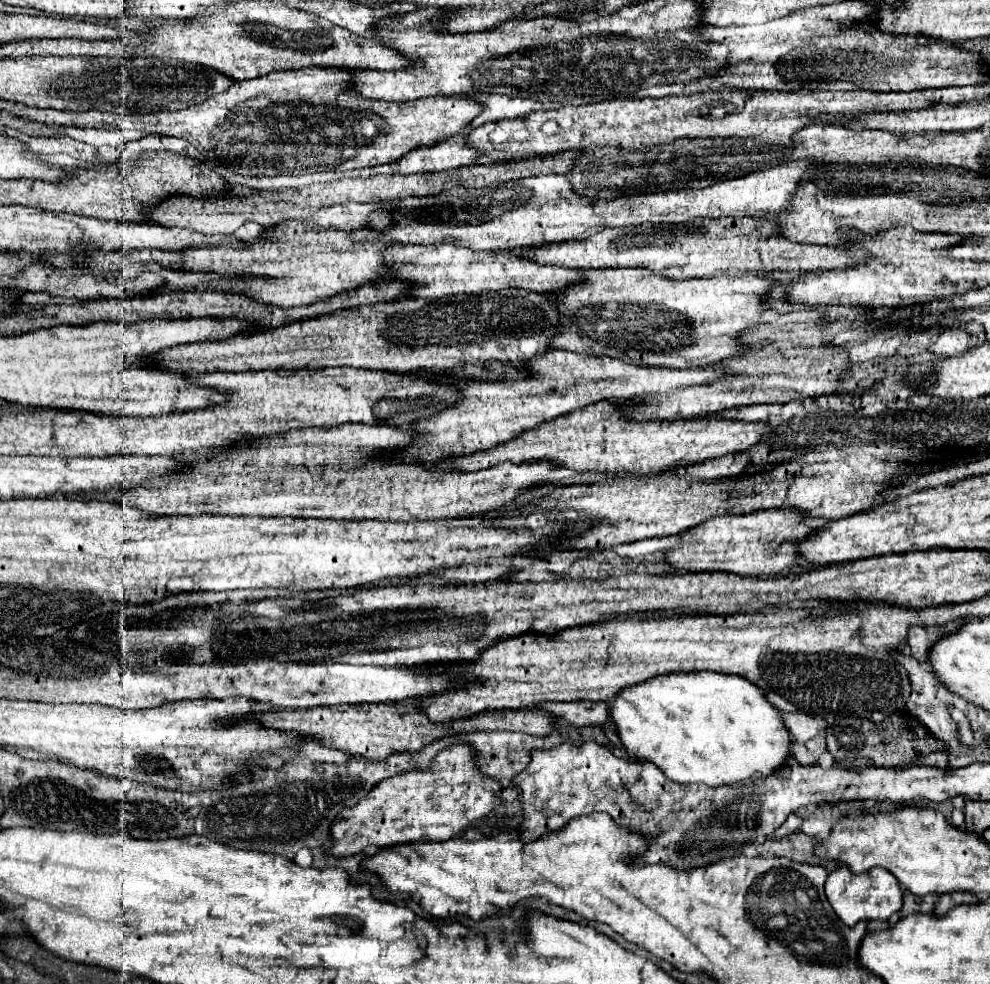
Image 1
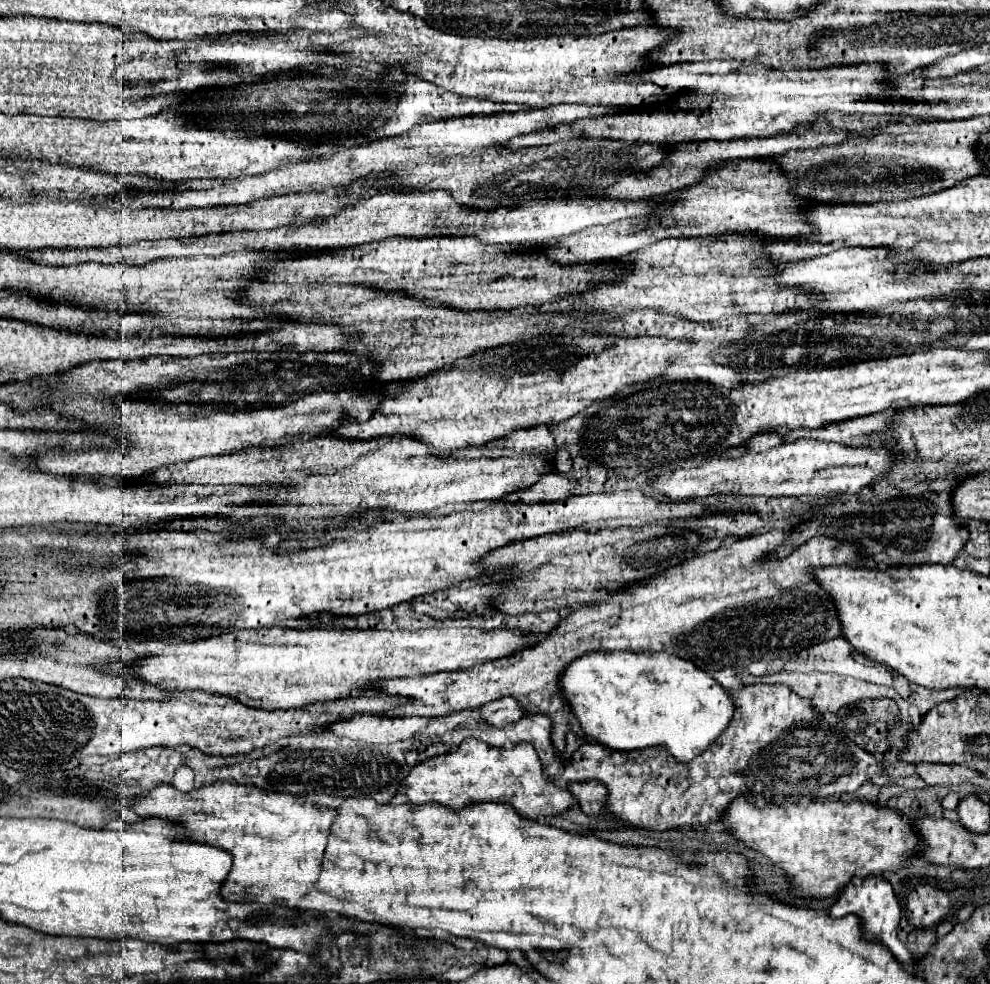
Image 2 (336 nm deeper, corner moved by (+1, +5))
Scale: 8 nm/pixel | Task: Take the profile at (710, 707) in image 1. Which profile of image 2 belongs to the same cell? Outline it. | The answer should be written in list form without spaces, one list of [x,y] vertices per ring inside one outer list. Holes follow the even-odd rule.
[[[595,652],[571,662],[561,678],[565,700],[579,718],[585,734],[611,750],[641,750],[665,746],[679,762],[691,762],[703,754],[727,728],[735,714],[731,694],[707,672],[673,654],[635,654],[635,652]]]

